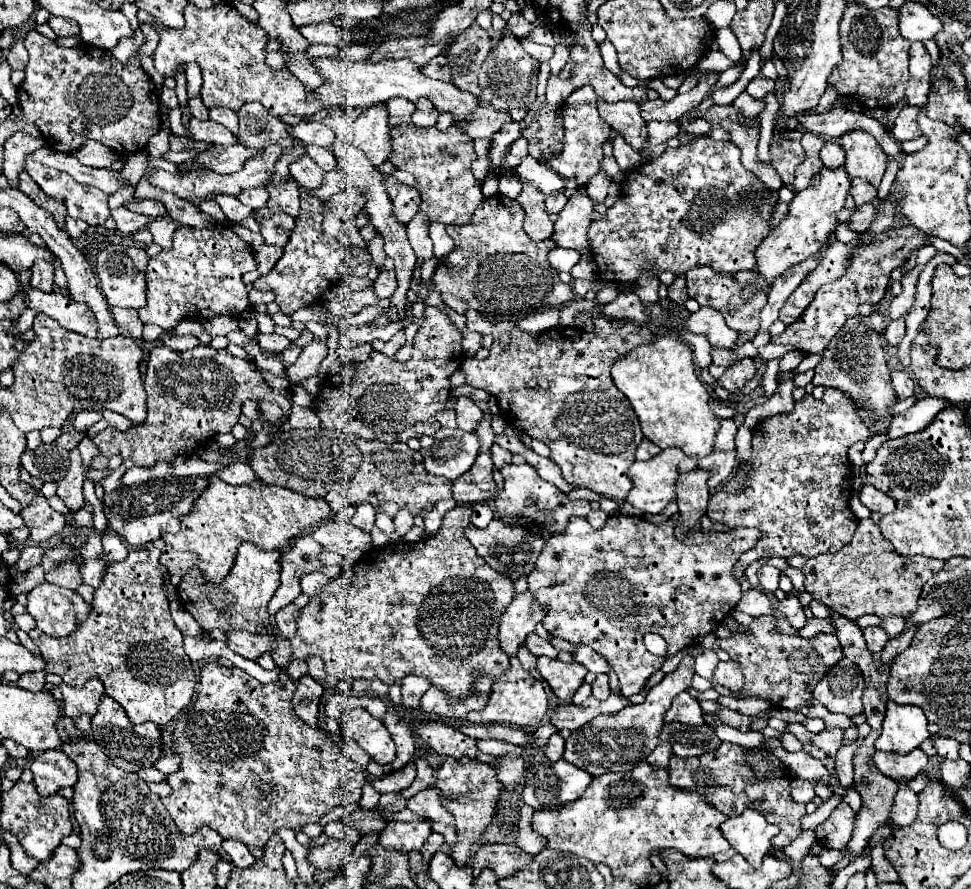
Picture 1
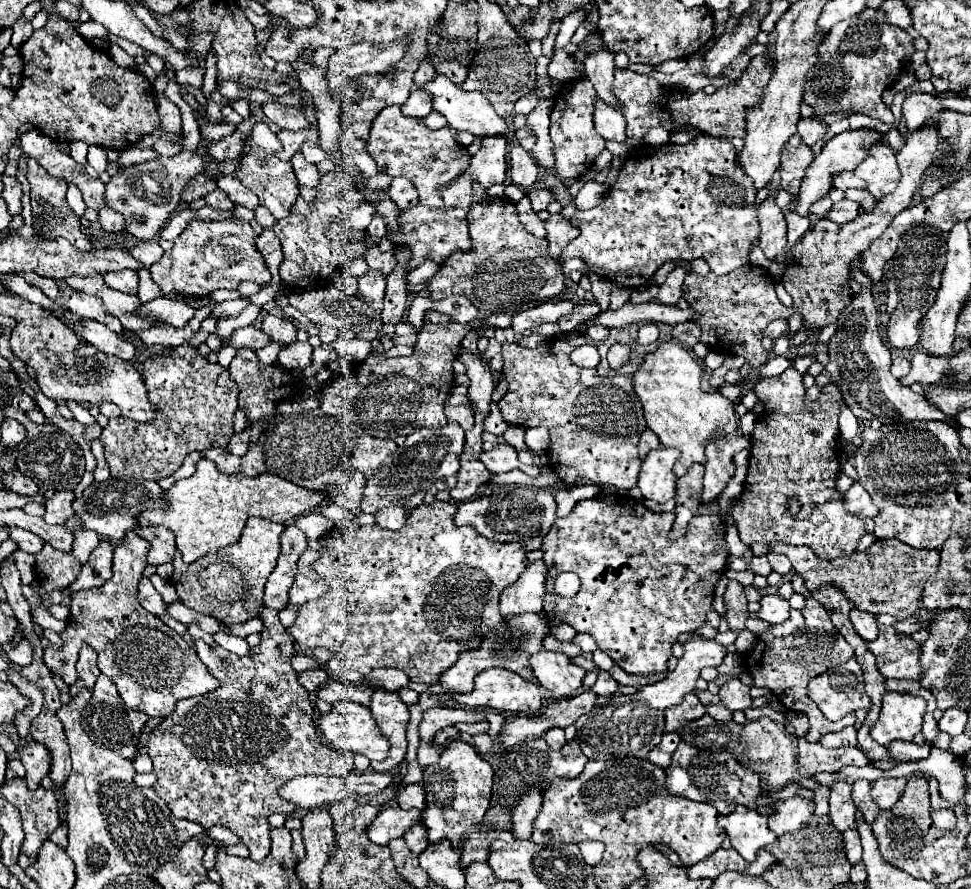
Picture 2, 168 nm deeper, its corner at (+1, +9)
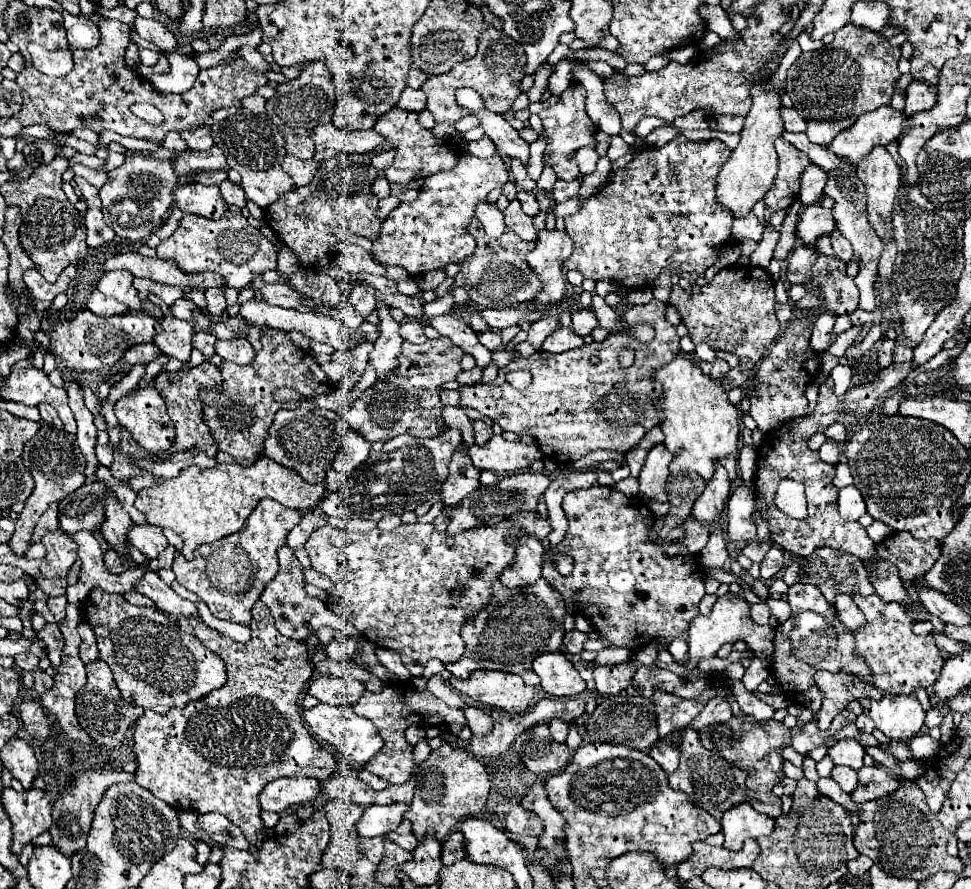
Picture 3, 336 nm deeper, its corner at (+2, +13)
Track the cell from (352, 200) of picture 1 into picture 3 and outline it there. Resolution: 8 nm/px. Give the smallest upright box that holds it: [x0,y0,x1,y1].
[384,266,420,296]

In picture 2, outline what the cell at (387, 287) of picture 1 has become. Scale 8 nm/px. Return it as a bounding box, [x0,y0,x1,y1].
[359,270,385,302]

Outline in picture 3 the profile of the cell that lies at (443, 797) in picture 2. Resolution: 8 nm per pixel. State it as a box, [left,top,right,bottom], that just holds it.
[404,742,490,842]

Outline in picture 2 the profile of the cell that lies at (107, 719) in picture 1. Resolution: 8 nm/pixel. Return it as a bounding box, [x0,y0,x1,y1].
[81,674,149,760]

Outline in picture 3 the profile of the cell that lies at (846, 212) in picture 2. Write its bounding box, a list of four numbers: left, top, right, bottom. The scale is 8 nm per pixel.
[796,204,836,246]

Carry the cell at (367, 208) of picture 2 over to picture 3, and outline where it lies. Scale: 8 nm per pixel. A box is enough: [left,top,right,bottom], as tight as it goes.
[372,174,390,198]

